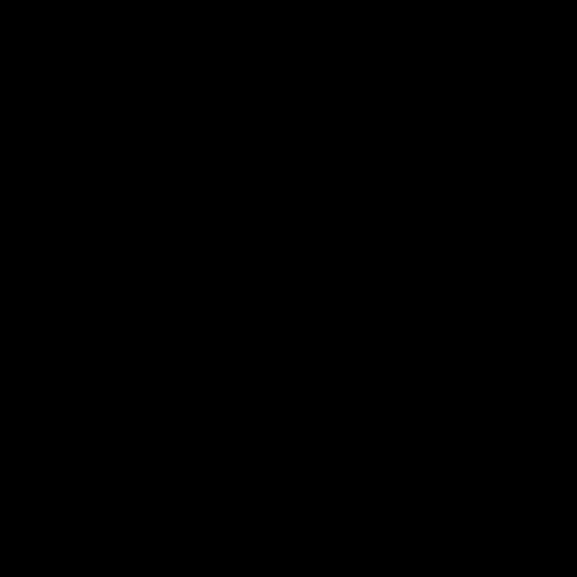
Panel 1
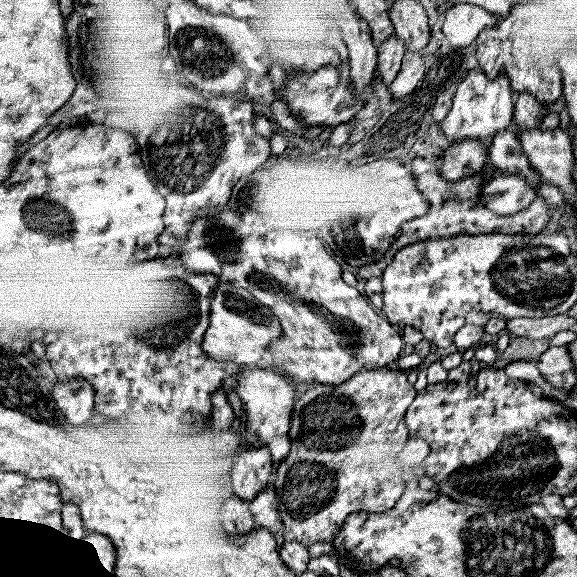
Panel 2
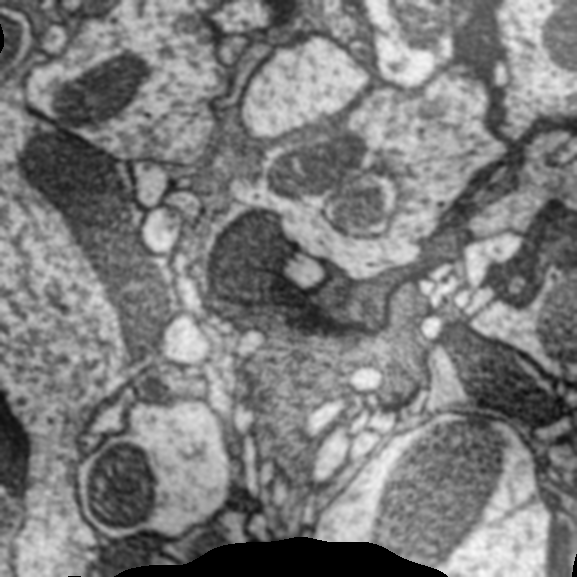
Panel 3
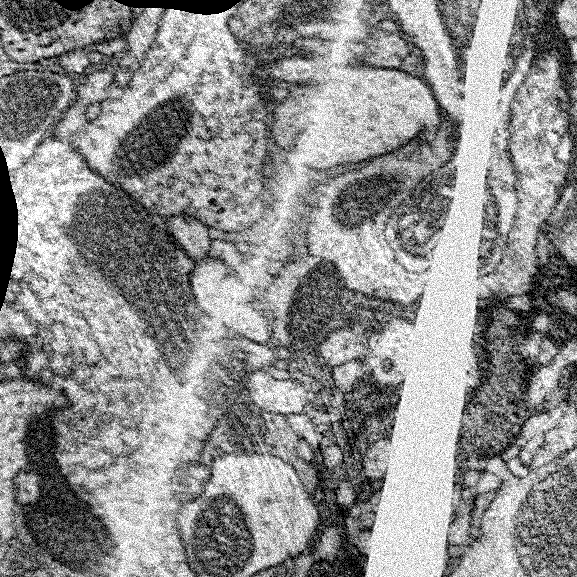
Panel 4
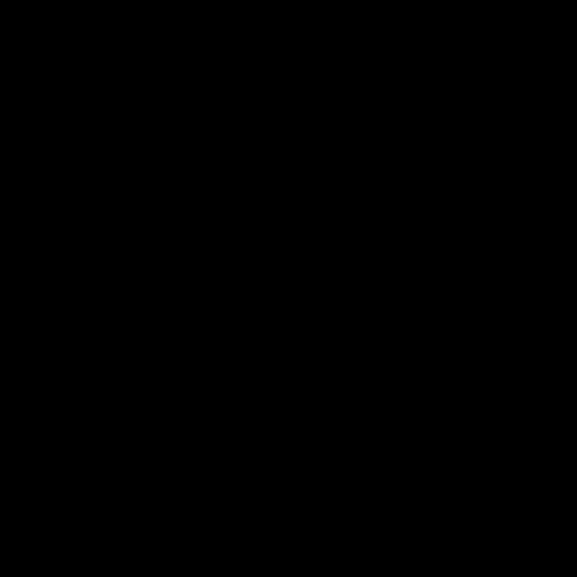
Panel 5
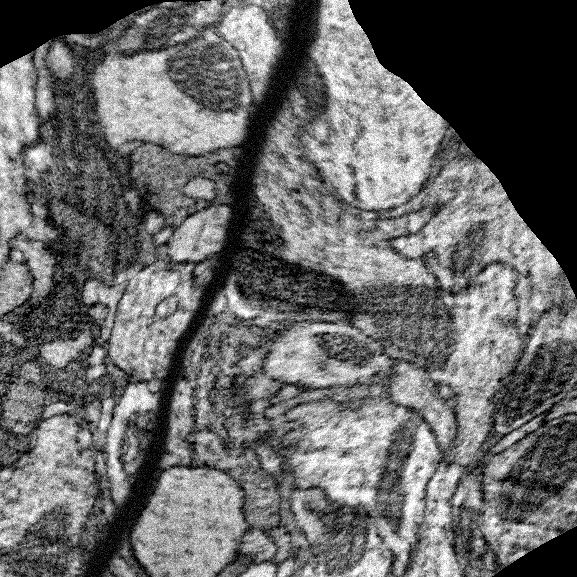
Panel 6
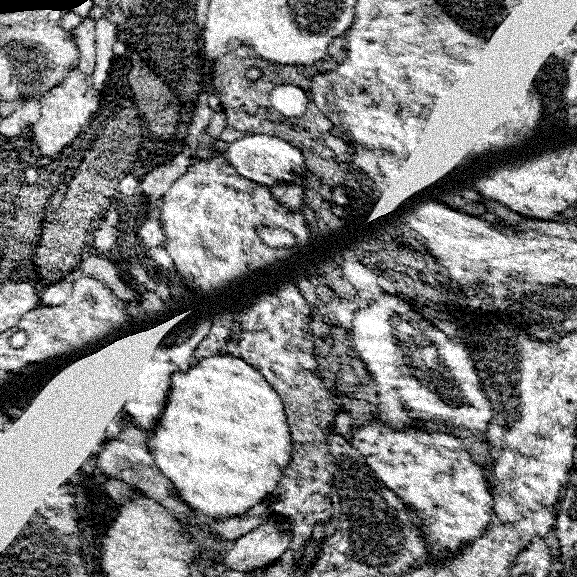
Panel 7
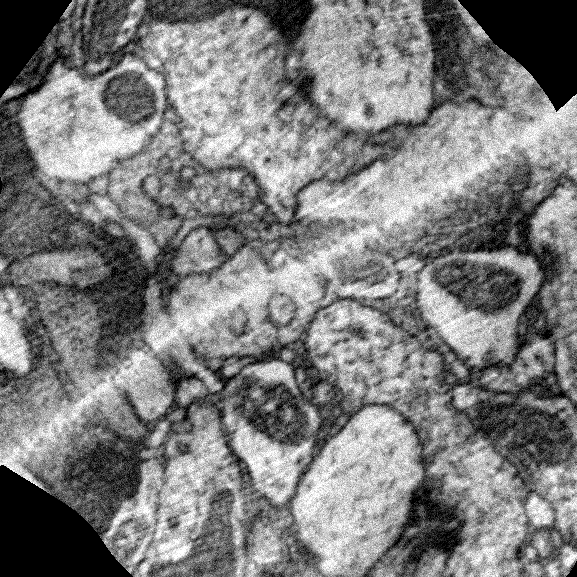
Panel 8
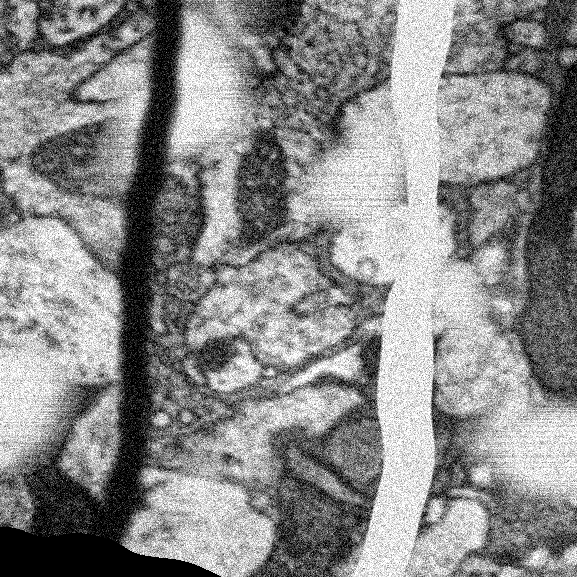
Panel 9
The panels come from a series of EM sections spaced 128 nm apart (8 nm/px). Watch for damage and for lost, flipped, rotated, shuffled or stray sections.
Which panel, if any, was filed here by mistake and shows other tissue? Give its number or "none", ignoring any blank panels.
2

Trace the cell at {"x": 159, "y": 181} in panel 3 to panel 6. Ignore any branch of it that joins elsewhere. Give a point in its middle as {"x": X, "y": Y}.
{"x": 410, "y": 386}

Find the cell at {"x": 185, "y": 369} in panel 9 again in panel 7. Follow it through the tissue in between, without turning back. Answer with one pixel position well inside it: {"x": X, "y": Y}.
{"x": 290, "y": 193}

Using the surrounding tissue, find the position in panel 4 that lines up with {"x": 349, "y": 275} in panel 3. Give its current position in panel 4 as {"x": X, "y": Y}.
{"x": 407, "y": 303}

